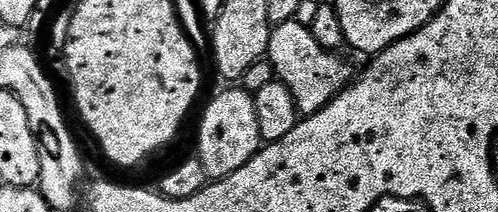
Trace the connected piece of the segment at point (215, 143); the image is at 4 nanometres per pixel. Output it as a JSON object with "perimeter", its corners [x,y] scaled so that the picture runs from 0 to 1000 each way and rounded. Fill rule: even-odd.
{"perimeter":[[[458,406],[410,509],[410,552],[402,566],[402,717],[398,745],[414,783],[414,821],[426,849],[448,849],[470,821],[502,745],[510,745],[526,693],[518,613],[518,519],[508,439],[492,434],[488,410]]]}

